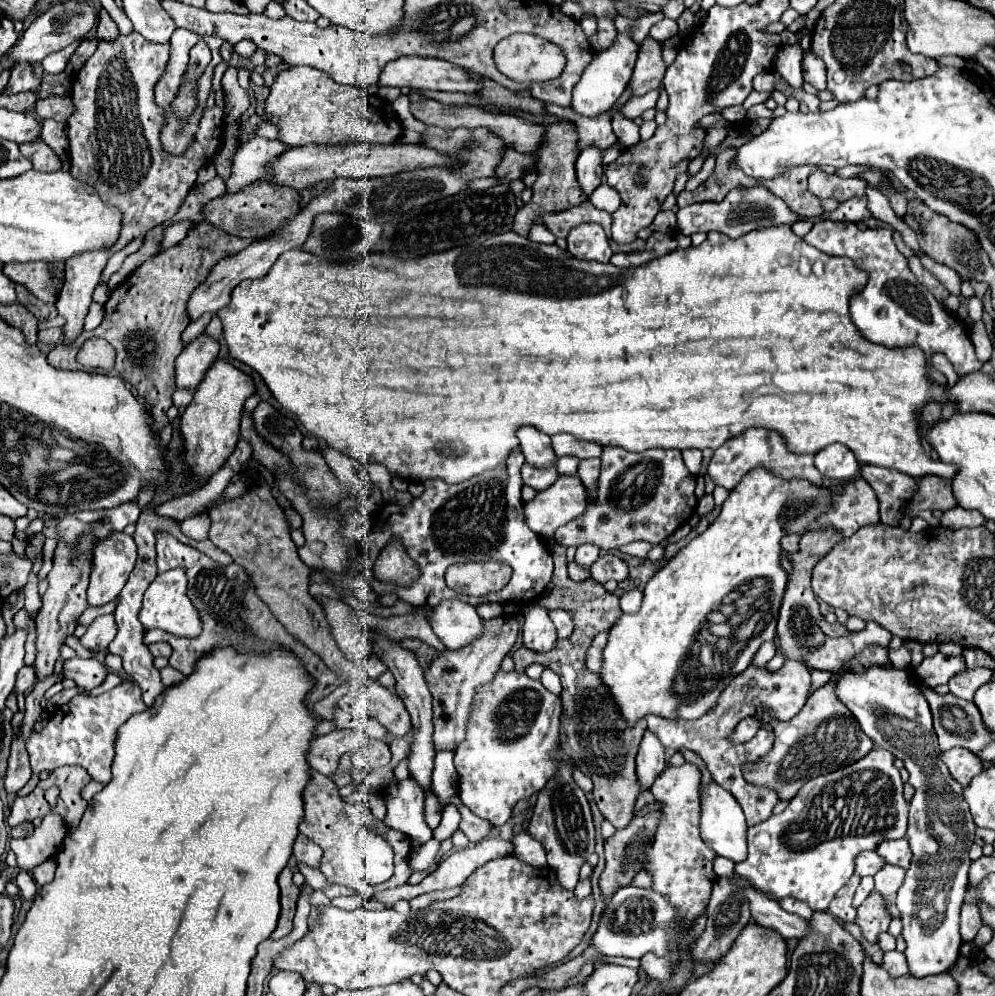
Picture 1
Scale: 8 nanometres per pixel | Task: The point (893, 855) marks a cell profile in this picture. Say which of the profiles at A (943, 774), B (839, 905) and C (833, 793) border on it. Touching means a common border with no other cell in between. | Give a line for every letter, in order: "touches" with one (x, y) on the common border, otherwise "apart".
A: touches (911, 852)
B: apart
C: touches (889, 839)

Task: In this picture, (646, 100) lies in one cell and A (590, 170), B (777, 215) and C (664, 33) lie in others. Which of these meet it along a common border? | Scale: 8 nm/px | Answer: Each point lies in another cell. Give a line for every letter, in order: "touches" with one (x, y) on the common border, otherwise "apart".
A: apart
B: apart
C: apart

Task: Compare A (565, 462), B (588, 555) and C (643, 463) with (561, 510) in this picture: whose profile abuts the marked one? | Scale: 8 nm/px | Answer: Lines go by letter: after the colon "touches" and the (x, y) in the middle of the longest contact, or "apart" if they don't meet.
A: touches (568, 474)
B: apart
C: touches (573, 519)

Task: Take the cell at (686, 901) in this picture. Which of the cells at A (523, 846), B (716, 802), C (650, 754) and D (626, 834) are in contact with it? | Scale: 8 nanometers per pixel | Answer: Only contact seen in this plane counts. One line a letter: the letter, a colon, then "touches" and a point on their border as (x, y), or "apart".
A: apart
B: touches (700, 828)
C: touches (657, 777)
D: touches (653, 838)

